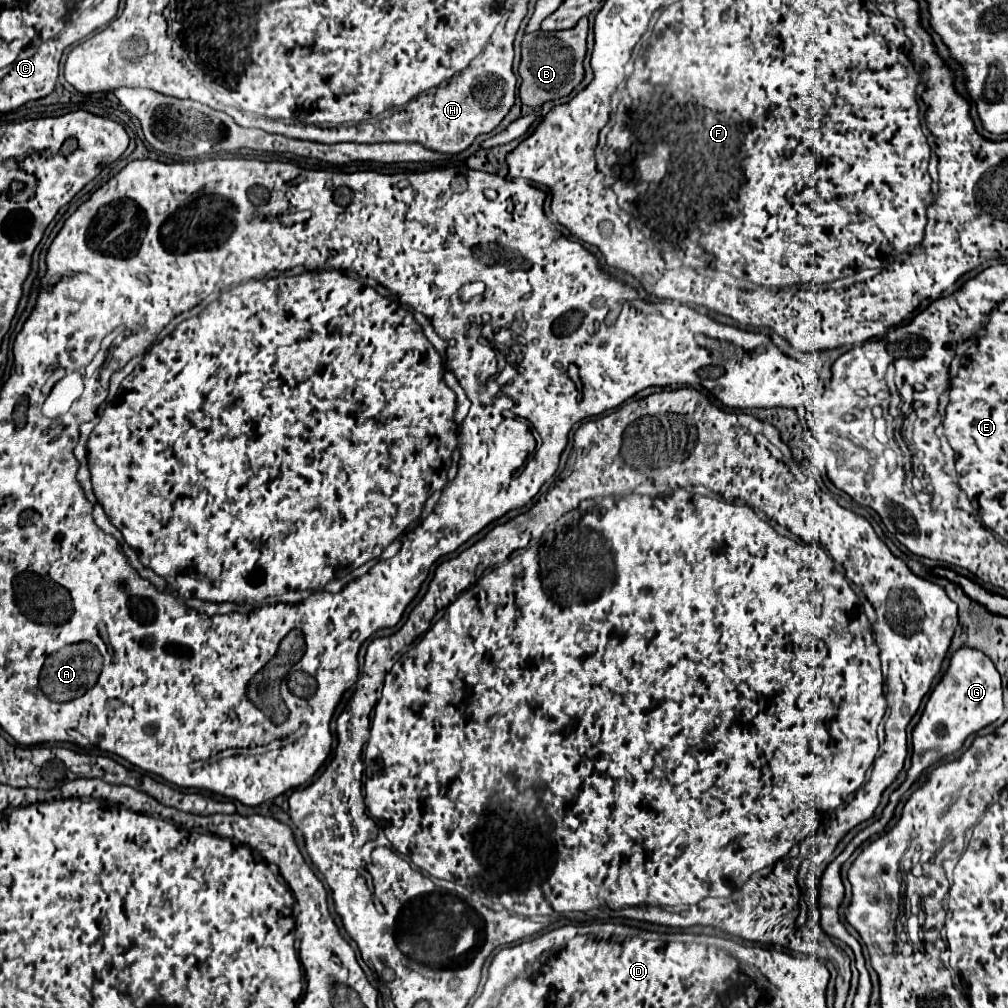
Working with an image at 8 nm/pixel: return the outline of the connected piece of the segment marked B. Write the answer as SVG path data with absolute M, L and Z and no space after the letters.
M582 17L574 29L564 31L538 31L526 33L522 39L522 61L518 73L522 77L520 99L528 107L540 107L544 101L558 99L568 95L584 77L584 55L586 55L586 35L588 35L588 17Z

